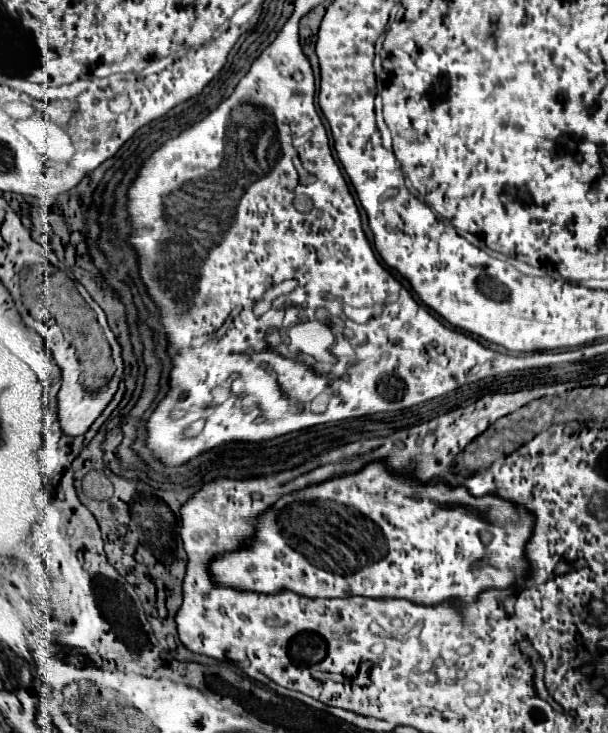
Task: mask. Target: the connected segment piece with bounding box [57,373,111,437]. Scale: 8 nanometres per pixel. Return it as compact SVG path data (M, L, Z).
M63 373L63 383L59 389L59 425L65 435L79 437L89 431L93 421L109 405L109 395L91 395L81 389L77 373Z

